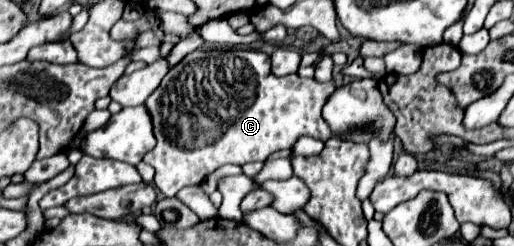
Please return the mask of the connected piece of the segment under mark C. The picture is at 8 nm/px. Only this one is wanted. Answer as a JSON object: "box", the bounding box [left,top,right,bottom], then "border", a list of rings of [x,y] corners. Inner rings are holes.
{"box":[144,49,336,197],"border":[[[214,49],[214,51],[192,51],[176,65],[176,145],[168,141],[162,129],[162,107],[166,97],[166,81],[146,99],[148,113],[152,115],[156,147],[144,155],[144,163],[154,167],[154,185],[166,197],[174,197],[182,187],[200,185],[204,177],[214,173],[218,167],[232,163],[244,165],[250,161],[266,161],[272,153],[292,149],[302,137],[314,137],[326,141],[330,129],[322,119],[322,107],[336,89],[334,81],[318,83],[316,79],[304,79],[300,75],[274,77],[270,73],[270,57],[262,51],[248,49]]]}

